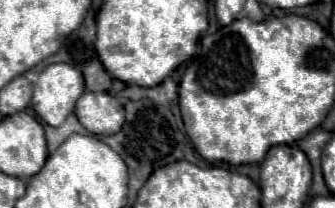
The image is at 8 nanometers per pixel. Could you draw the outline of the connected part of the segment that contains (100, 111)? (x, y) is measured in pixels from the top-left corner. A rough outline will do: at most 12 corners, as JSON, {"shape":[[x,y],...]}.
{"shape":[[86,91],[76,117],[92,135],[114,135],[124,107],[110,93]]}

